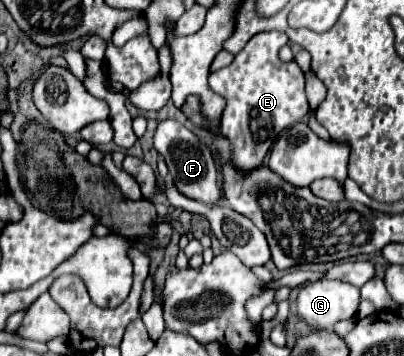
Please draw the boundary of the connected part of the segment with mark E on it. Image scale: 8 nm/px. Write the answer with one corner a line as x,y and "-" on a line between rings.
259,32
227,68
211,72
208,77
210,88
227,100
219,122
219,132
231,140
231,162
235,162
239,170
259,168
279,132
295,126
309,112
303,70
295,60
281,62
279,58
279,48
287,42
289,38
283,32

